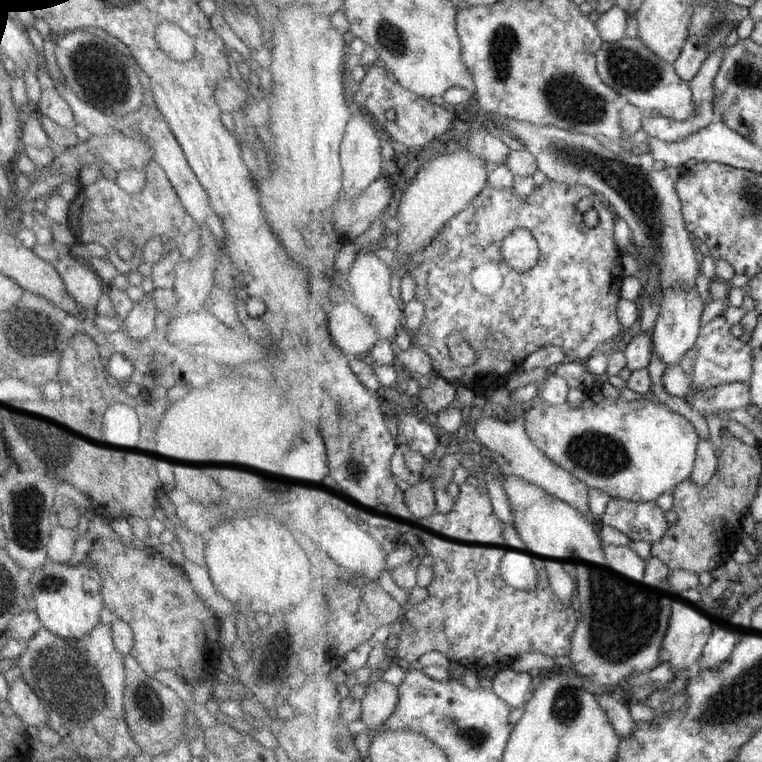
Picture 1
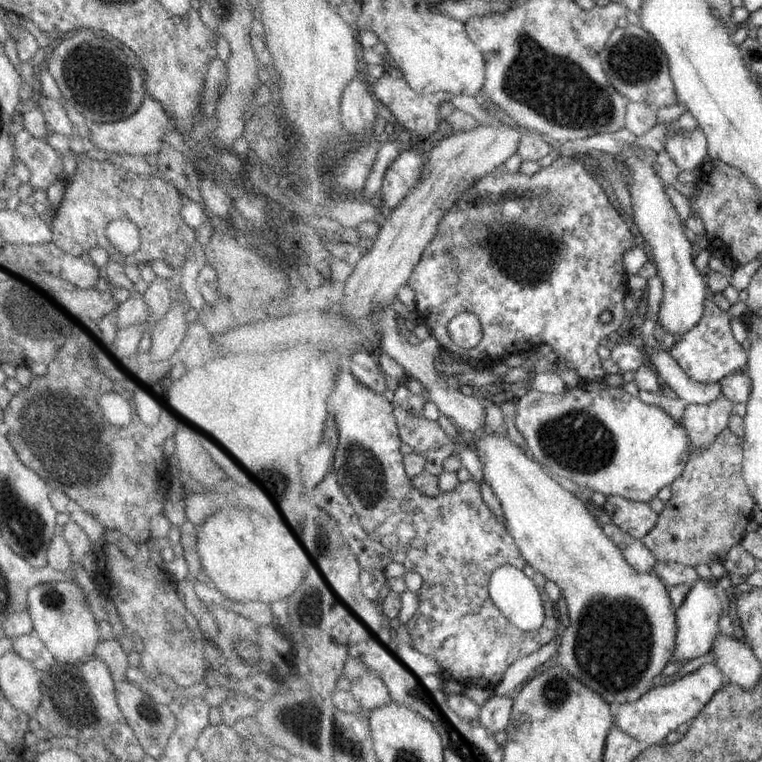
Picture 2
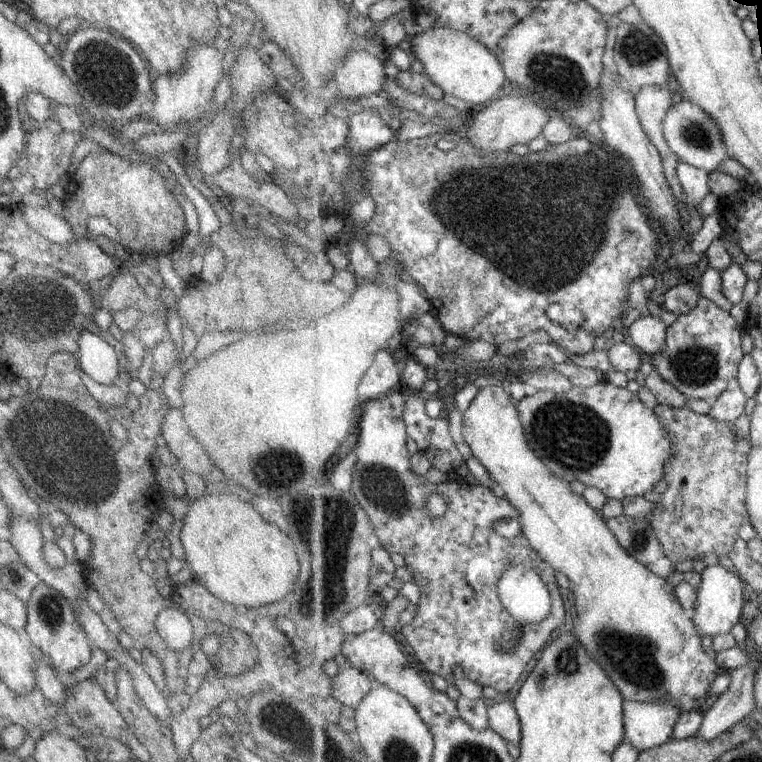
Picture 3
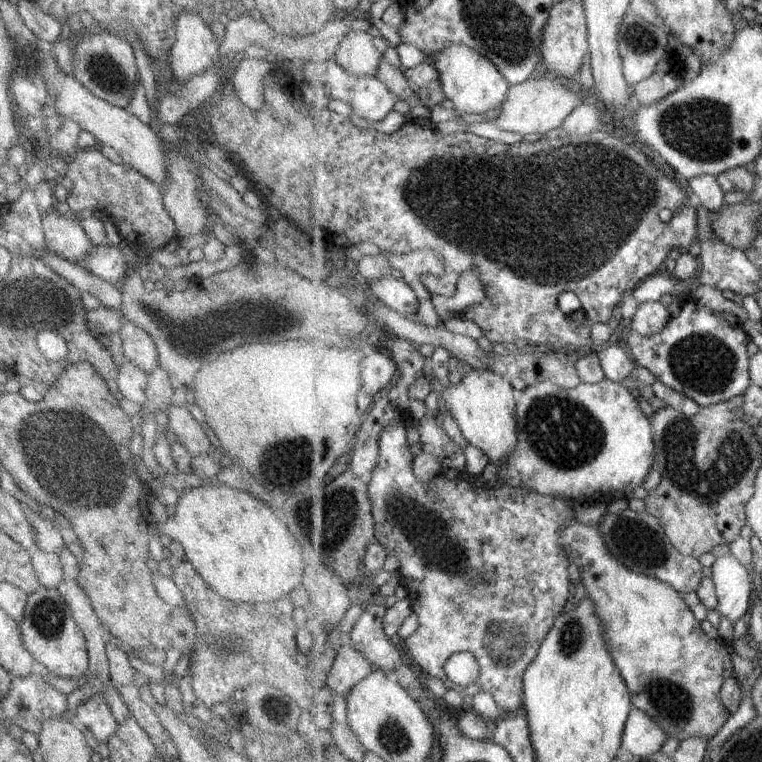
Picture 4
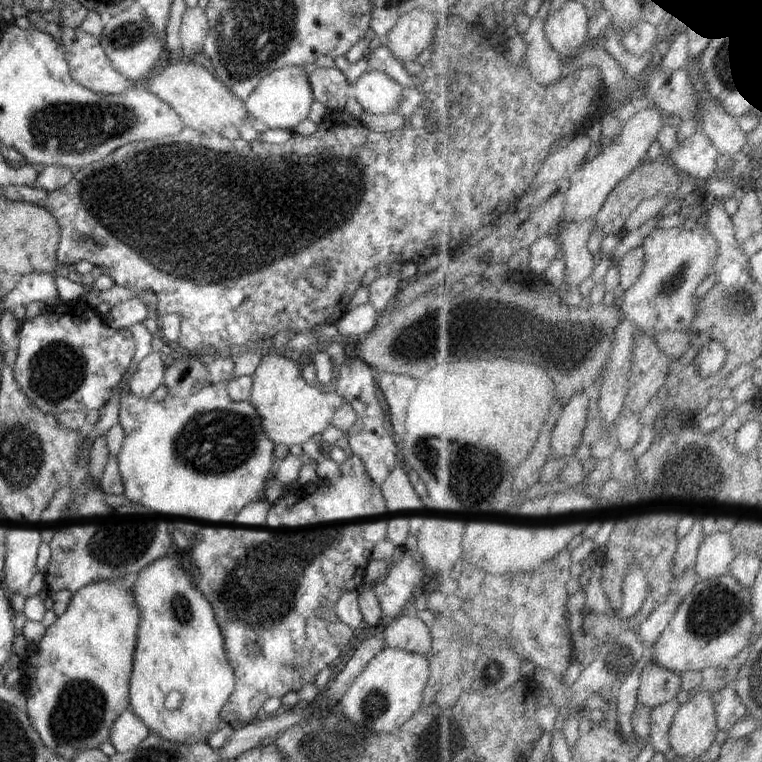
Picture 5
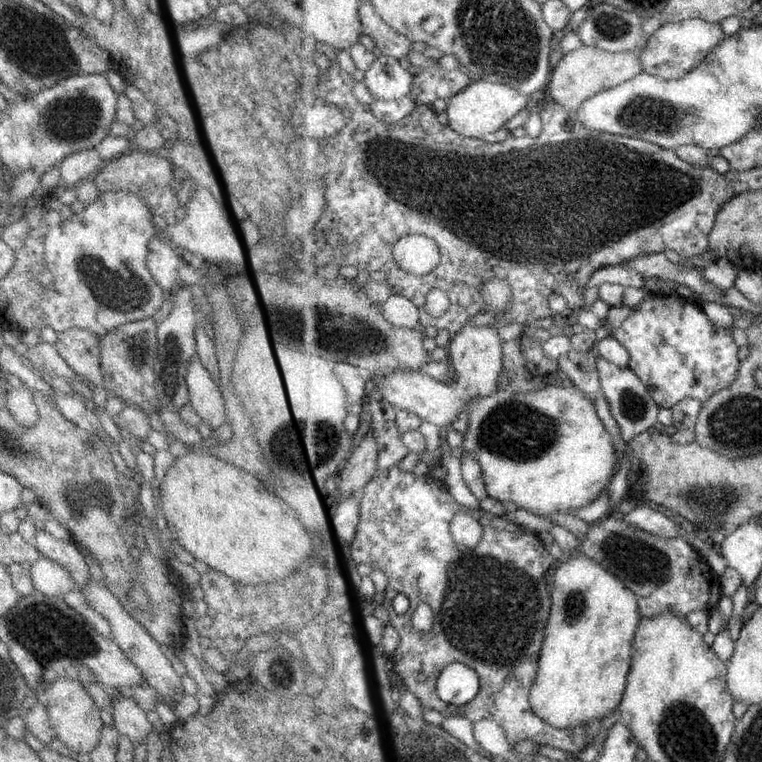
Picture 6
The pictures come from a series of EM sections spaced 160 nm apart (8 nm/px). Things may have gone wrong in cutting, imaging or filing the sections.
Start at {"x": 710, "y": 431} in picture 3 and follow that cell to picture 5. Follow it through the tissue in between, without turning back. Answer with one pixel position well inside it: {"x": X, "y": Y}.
{"x": 27, "y": 456}

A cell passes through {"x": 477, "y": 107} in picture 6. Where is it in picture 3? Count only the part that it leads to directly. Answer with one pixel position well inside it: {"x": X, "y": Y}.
{"x": 464, "y": 68}

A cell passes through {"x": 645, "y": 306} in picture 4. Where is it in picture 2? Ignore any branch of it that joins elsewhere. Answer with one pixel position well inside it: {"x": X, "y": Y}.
{"x": 693, "y": 393}

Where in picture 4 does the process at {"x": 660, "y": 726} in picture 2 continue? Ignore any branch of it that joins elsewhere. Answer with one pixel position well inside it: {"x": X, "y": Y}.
{"x": 644, "y": 737}

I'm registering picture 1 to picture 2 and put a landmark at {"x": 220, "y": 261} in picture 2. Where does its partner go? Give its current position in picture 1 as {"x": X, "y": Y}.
{"x": 225, "y": 262}

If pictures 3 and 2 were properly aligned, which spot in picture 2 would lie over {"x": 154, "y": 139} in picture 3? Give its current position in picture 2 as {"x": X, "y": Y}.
{"x": 147, "y": 146}

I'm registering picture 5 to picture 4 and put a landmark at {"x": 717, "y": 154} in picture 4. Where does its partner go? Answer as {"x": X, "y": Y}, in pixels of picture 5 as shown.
{"x": 44, "y": 160}

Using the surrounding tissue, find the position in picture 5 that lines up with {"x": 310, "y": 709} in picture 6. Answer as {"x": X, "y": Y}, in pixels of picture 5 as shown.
{"x": 470, "y": 696}

